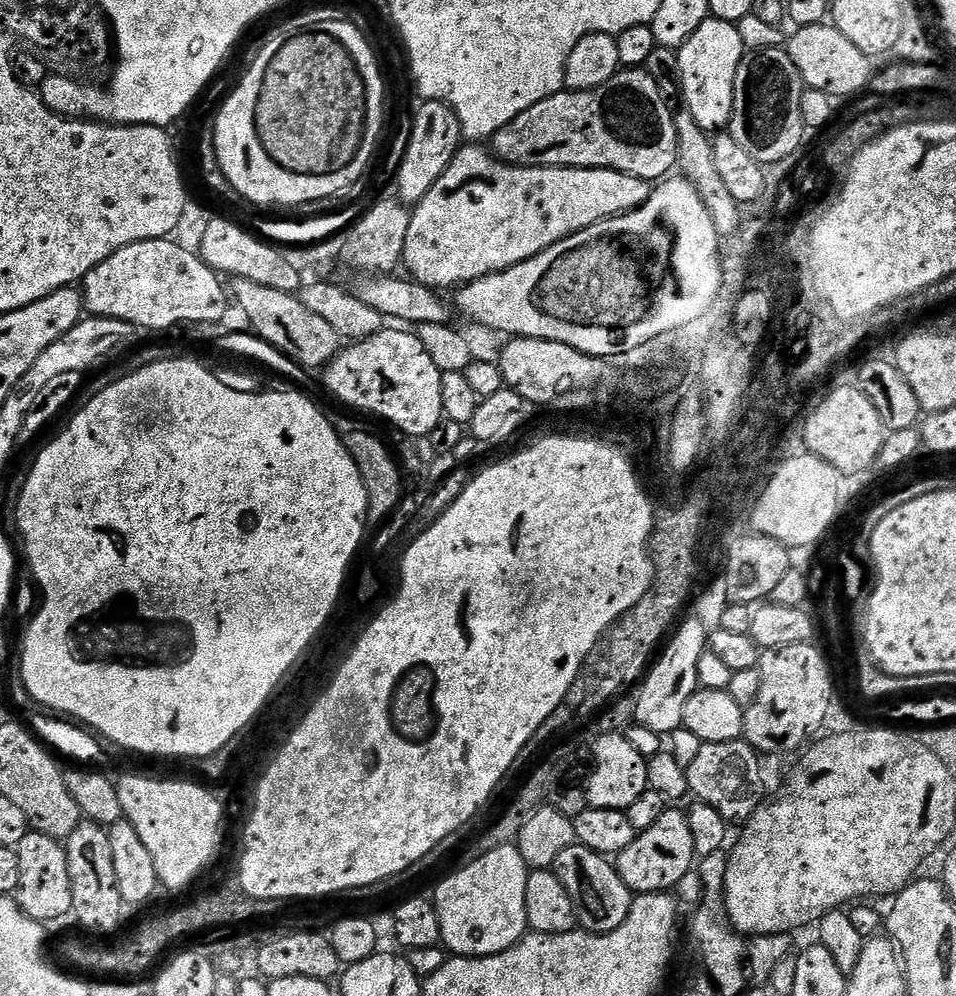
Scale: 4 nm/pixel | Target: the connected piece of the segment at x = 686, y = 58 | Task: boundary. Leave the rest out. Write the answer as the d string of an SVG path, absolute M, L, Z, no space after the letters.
M715 18L702 22L678 49L676 57L684 101L690 114L694 114L694 122L698 122L704 132L716 134L727 129L734 110L734 77L745 51L736 25Z

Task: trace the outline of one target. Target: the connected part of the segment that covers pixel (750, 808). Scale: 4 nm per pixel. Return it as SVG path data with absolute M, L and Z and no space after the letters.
M743 738L730 742L701 743L698 755L687 768L688 791L699 803L714 806L724 820L743 822L754 814L765 795L764 784L760 781L759 759L761 757L756 749L751 748Z

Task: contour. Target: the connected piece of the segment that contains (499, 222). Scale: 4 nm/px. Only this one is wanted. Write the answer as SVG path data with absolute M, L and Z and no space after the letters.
M464 146L456 153L456 157L446 166L442 178L434 182L430 194L422 198L420 203L411 209L412 221L410 222L410 234L406 234L406 246L404 247L403 267L408 267L407 275L419 284L425 284L428 288L445 290L444 288L459 289L461 286L474 282L483 276L489 276L495 272L505 272L507 268L513 268L515 264L526 262L534 258L539 252L544 252L558 241L564 240L574 232L581 232L598 221L605 220L611 216L621 216L623 212L633 212L638 206L648 201L650 191L649 181L640 180L630 174L615 172L609 168L515 168L513 164L503 164L496 159L491 151L484 146Z

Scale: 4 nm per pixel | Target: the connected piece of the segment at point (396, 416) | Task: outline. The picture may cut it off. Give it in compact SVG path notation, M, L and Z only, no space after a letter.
M392 326L389 332L381 330L370 338L349 343L329 362L323 376L329 390L342 403L389 420L408 438L431 437L440 420L442 424L445 419L442 374L438 366L434 366L430 354L426 354L426 346L422 346L415 331Z

